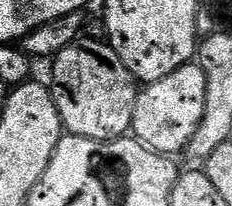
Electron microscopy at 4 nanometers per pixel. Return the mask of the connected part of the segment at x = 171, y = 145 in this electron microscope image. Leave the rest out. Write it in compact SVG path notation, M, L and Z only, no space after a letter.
M196 64L178 67L171 75L149 83L136 100L133 137L158 154L181 155L192 140L196 128L200 128L204 116L205 95L204 74Z

